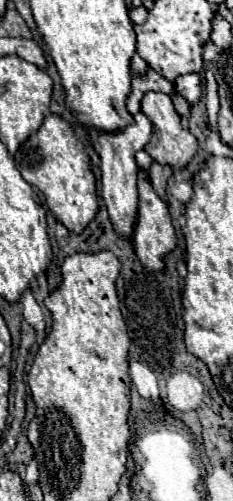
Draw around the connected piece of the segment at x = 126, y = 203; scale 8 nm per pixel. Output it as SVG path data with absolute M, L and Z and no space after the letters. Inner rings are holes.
M144 112L134 116L134 124L128 130L120 130L120 134L100 134L100 170L102 170L102 200L108 208L108 216L118 236L132 240L132 232L138 220L138 166L134 154L142 150L152 136L152 122Z

